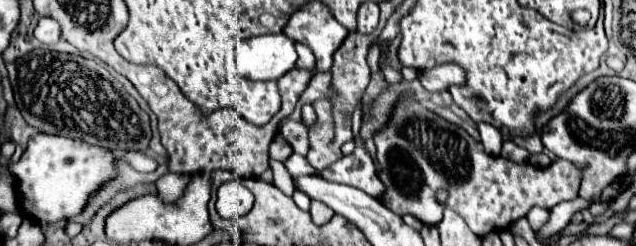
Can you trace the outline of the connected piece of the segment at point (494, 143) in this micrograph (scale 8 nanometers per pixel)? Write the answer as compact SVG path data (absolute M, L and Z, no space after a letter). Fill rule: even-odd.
M478 125L480 137L482 137L482 145L486 149L488 155L500 155L502 151L502 135L496 127L492 125Z

